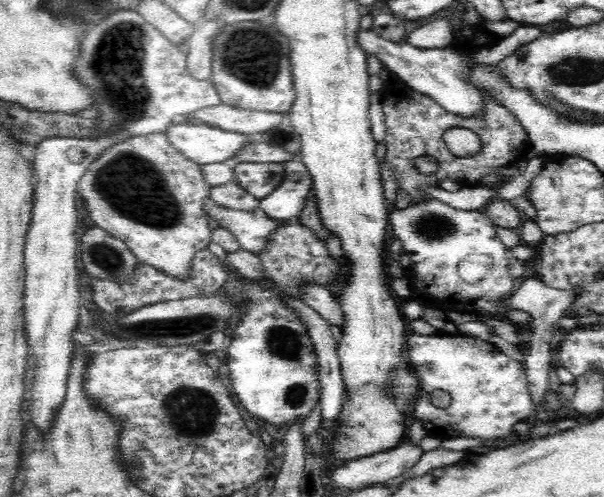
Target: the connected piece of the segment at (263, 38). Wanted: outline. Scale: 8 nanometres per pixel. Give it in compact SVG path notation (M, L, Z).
M267 20L226 24L212 39L211 82L225 105L288 113L294 104L294 75L290 68L290 41Z

